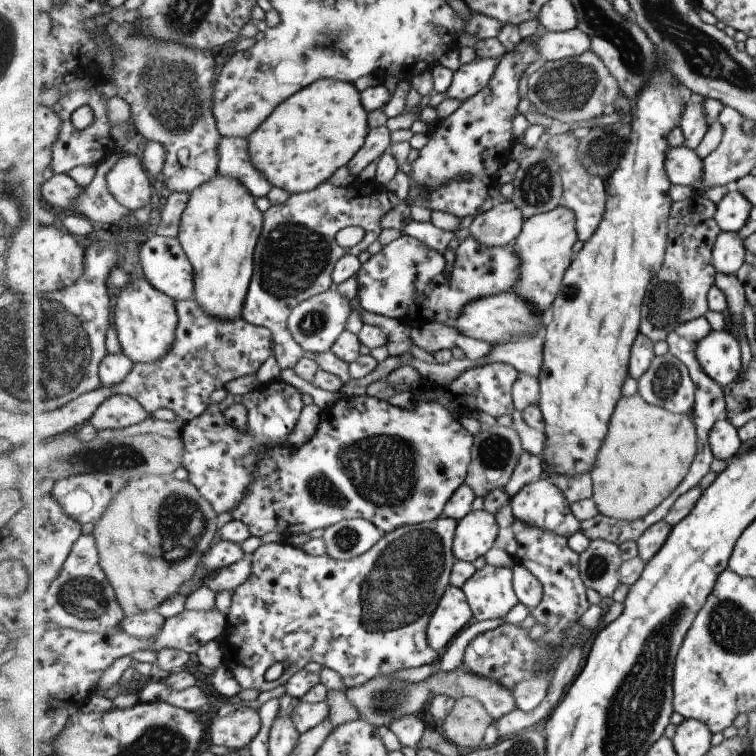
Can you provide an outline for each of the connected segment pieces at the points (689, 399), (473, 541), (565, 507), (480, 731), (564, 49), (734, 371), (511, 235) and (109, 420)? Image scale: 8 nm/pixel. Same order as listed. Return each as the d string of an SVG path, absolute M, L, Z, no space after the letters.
M669 352L663 356L657 356L653 360L653 366L638 381L638 394L645 398L645 402L653 406L661 406L673 414L692 413L696 402L696 391L697 387L691 379L689 368Z
M473 510L459 520L454 539L454 554L458 560L475 563L486 557L499 535L498 519L487 510Z
M539 478L537 482L527 484L512 498L511 508L516 520L525 522L527 526L535 526L539 530L549 530L553 534L569 539L573 534L581 531L581 522L573 514L571 504L566 495L548 478Z
M465 696L456 702L443 728L448 740L471 751L484 746L487 730L493 722L492 715L478 699Z
M575 28L566 32L550 32L543 30L537 34L537 50L545 61L559 61L575 56L581 56L591 50L591 38Z
M715 330L699 342L697 358L703 370L721 387L729 388L741 376L741 346L730 330Z
M512 201L494 203L488 211L475 217L469 232L487 247L507 246L519 237L525 222L523 212Z
M115 394L115 396L107 398L95 414L99 414L99 422L103 422L103 426L114 430L143 422L143 420L147 420L148 413L135 398Z

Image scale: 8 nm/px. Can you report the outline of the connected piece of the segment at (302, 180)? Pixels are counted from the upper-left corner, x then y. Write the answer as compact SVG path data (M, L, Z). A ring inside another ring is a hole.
M320 79L283 102L249 136L251 162L276 188L291 195L311 192L328 182L341 166L348 166L363 149L371 130L368 117L355 84Z

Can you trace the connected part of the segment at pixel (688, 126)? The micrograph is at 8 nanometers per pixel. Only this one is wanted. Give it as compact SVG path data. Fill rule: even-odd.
M694 93L687 102L686 113L680 122L680 128L685 134L685 147L692 150L701 145L705 134L707 134L709 118L707 118L705 108L703 108L705 100L707 100L707 96Z

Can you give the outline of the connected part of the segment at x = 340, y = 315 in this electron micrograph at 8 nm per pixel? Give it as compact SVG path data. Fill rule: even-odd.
M333 285L330 290L323 292L309 300L299 304L298 308L291 314L288 322L289 330L305 351L313 353L325 353L331 351L331 348L337 342L337 338L346 330L347 320L351 314L351 300L337 292L337 286Z

